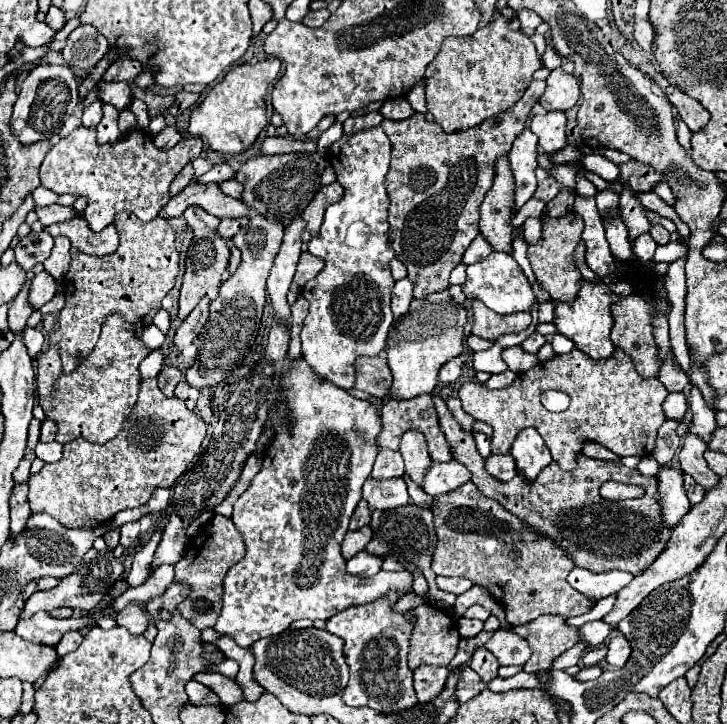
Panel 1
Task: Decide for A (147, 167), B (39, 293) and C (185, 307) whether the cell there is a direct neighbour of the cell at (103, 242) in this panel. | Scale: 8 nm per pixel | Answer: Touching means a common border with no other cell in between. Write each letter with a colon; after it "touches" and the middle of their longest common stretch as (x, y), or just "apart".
A: touches (92, 228)
B: apart
C: apart

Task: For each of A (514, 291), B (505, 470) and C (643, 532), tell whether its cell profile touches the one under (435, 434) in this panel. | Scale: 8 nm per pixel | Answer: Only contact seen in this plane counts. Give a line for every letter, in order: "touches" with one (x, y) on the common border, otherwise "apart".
A: apart
B: apart
C: touches (440, 427)

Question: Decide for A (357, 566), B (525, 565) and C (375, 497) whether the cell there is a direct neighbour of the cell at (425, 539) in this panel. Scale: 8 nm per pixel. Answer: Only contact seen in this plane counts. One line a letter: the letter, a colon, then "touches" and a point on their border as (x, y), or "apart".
A: touches (374, 554)
B: touches (436, 542)
C: touches (392, 508)

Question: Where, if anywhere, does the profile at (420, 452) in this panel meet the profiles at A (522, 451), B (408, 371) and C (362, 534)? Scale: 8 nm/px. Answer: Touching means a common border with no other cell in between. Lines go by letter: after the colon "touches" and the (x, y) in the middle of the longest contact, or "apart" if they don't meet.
A: apart
B: apart
C: apart

